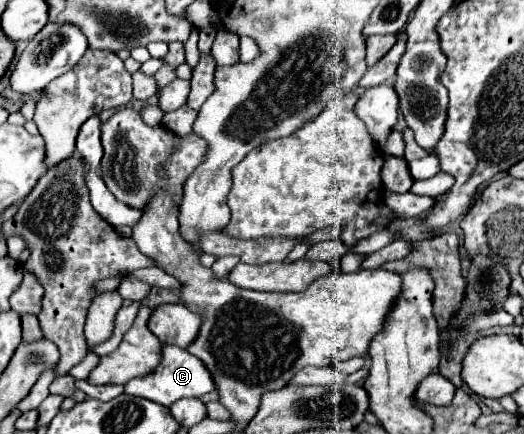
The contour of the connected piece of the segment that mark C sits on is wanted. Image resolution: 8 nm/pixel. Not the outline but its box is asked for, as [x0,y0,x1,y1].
[125,343,215,407]

